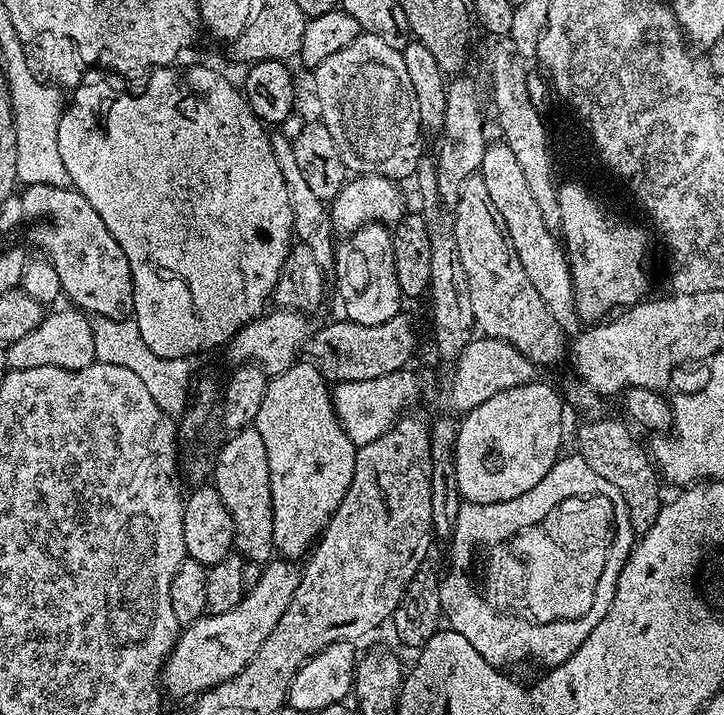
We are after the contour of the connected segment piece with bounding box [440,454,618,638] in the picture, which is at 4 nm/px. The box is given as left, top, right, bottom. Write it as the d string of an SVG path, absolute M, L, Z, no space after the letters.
M579 454L561 455L556 461L556 465L526 494L518 494L518 498L510 498L506 502L494 502L493 504L469 504L461 503L458 510L458 518L454 522L454 530L450 537L452 549L448 552L448 573L443 573L440 581L440 611L447 627L452 628L462 638L472 636L472 608L480 608L481 589L472 588L472 580L464 573L464 568L472 564L472 551L476 544L486 544L486 546L503 545L511 541L525 529L531 521L541 518L543 513L548 512L552 504L557 504L565 496L572 496L573 493L607 493L617 494L618 486L606 482L599 474L594 474L590 466Z

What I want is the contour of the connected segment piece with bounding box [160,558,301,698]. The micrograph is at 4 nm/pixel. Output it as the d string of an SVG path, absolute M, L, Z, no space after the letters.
M284 558L267 561L258 582L245 591L234 610L226 610L226 614L199 616L177 635L176 644L160 670L160 684L167 695L169 692L172 696L195 697L234 678L234 674L258 654L258 646L270 638L270 630L278 626L278 618L286 614L286 606L290 606L290 598L294 598L294 590L298 590L301 569L292 564L295 563Z

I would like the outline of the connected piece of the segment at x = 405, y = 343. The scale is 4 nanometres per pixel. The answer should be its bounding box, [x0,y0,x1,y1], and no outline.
[311,310,416,382]

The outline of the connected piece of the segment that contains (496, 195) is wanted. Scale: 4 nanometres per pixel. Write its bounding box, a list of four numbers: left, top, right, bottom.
[479,140,582,338]

